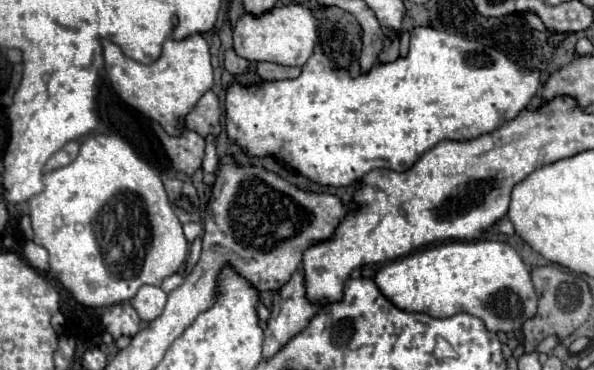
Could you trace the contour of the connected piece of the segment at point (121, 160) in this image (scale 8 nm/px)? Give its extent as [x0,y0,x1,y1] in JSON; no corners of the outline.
[28,134,190,307]

